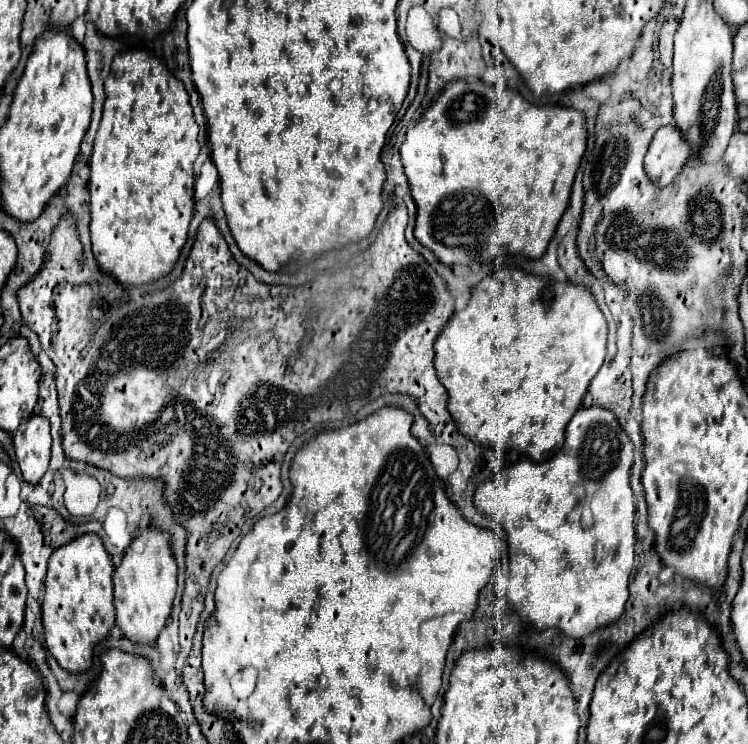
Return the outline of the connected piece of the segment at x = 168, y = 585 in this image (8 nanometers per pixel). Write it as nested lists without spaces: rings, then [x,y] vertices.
[[[141,530],[113,572],[117,626],[133,642],[153,644],[161,634],[177,590],[177,564],[171,554],[171,538],[163,530]]]

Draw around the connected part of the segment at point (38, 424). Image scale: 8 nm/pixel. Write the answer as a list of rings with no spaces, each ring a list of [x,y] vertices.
[[[33,414],[25,418],[13,434],[17,462],[25,482],[37,484],[45,474],[51,458],[51,432],[47,418]]]

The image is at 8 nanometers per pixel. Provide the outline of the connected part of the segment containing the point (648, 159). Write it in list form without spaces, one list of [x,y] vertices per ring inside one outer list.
[[[663,126],[653,136],[645,156],[645,172],[657,186],[667,186],[691,158],[691,146],[675,126]]]

